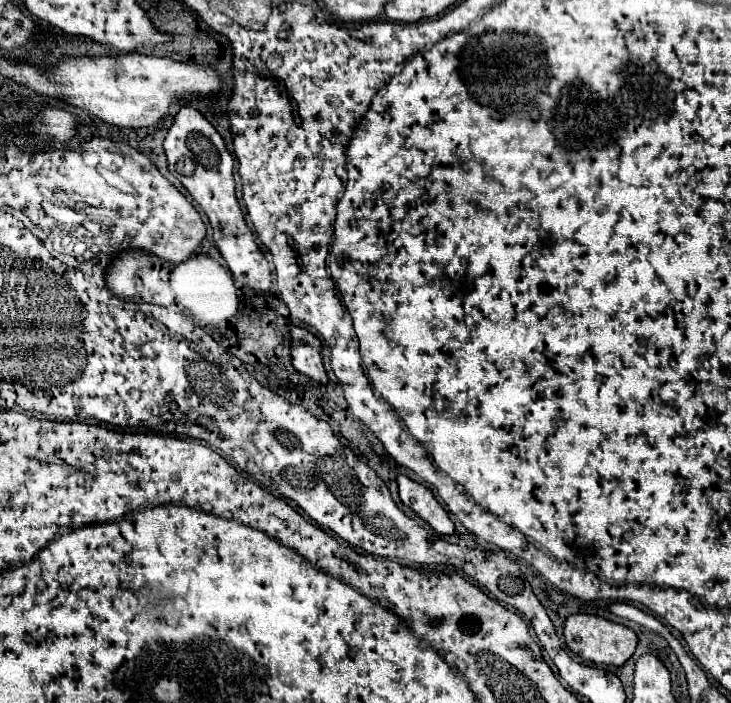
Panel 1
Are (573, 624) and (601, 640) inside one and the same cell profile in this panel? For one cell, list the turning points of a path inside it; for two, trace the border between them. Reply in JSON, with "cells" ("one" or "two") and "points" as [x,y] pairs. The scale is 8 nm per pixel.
{"cells":"one","points":[[596,633]]}

